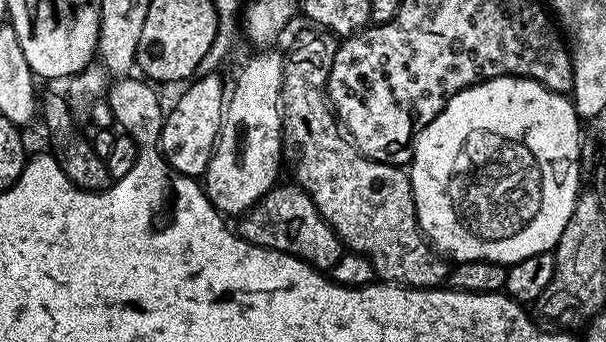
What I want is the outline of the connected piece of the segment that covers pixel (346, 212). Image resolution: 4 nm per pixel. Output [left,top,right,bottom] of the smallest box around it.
[279,28,449,290]

